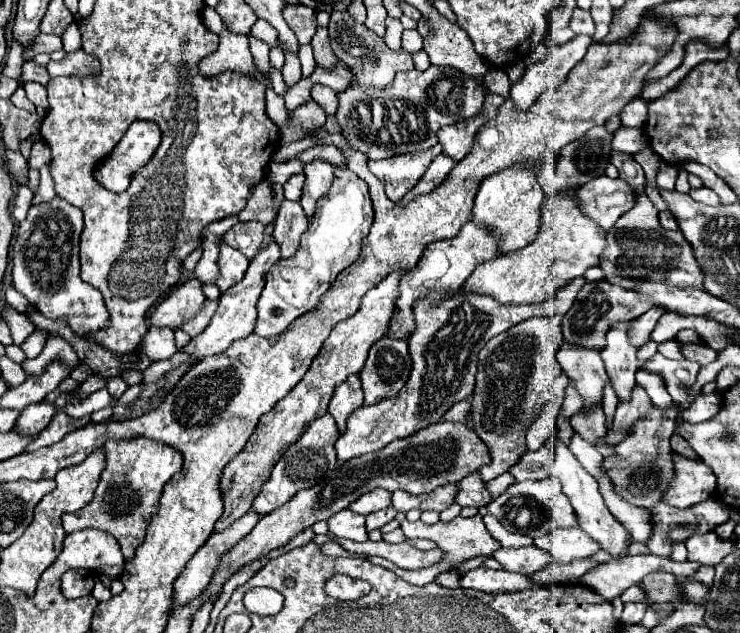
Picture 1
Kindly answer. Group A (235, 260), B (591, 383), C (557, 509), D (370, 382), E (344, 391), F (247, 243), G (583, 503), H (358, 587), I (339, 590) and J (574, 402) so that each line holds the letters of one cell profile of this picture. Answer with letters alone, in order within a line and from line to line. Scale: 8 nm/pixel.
A
B
C
D
E
F
G
H I
J

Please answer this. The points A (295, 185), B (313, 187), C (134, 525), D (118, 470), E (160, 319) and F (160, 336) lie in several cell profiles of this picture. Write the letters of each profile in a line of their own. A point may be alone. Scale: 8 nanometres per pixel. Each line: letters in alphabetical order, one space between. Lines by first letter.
A
B
C D
E
F

